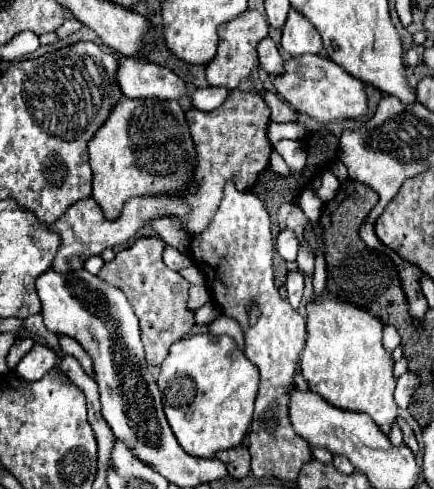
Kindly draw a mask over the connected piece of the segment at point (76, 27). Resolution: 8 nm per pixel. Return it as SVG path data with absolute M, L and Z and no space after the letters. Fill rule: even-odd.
M68 19L68 21L56 31L56 35L58 35L58 39L64 39L64 37L68 37L68 35L80 31L80 29L82 29L82 23L80 23L78 19Z

